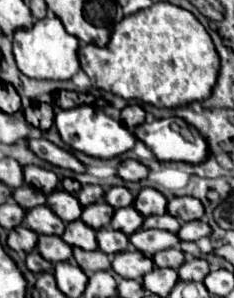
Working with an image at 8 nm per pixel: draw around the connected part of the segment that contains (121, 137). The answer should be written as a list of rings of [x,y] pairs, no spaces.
[[[77,106],[71,110],[55,110],[53,126],[57,128],[61,140],[67,146],[71,146],[73,150],[83,152],[87,156],[93,156],[93,158],[115,158],[115,156],[131,150],[135,144],[135,136],[121,122],[109,118],[107,114],[103,114],[101,110],[91,108],[91,106]]]

